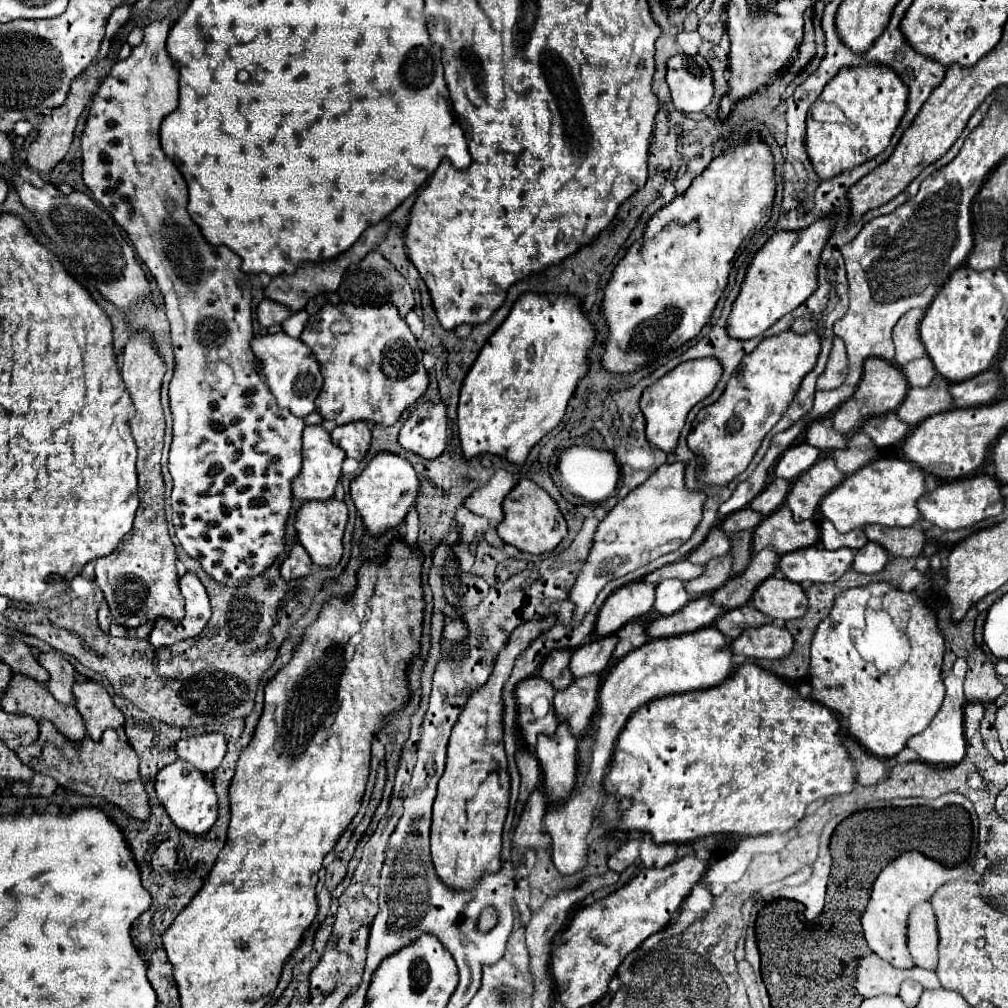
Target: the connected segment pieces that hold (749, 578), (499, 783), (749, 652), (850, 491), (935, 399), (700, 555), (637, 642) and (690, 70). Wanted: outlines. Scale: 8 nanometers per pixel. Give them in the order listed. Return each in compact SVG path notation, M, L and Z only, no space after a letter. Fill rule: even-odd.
M767 547L759 553L755 553L751 557L749 567L743 573L739 573L737 577L727 581L723 587L719 587L713 593L713 601L727 609L747 605L751 601L755 589L777 571L777 561L779 561L779 555L773 547Z
M555 615L541 621L525 621L519 625L507 645L497 655L493 673L487 683L477 687L467 699L449 739L447 765L439 781L437 799L433 805L431 855L441 881L453 889L473 887L483 873L501 869L501 833L509 809L509 771L503 749L503 687L509 679L515 659L541 633L555 625Z
M763 625L759 629L745 629L729 647L735 655L757 659L783 659L793 649L793 637L785 627Z
M883 457L849 475L837 489L833 489L821 501L821 513L833 521L835 529L841 533L873 523L885 527L911 527L921 519L917 501L923 493L925 471L921 471L921 467L901 457Z
M935 375L929 387L909 389L905 401L897 409L897 415L901 421L915 427L927 417L945 413L949 409L953 409L953 397L949 397L949 381L941 375Z
M715 525L715 527L709 531L707 539L705 539L697 549L693 549L693 553L691 553L687 559L689 559L691 563L701 563L701 565L705 565L705 563L711 561L713 557L719 557L719 555L729 553L729 549L731 549L731 539L729 539L729 535L725 535L725 531L723 531L719 525Z
M637 619L637 621L631 621L629 625L625 625L617 633L619 635L619 645L615 647L615 653L613 653L615 659L625 657L633 649L637 649L637 647L641 647L649 641L649 637L645 637L645 625L647 625L647 619Z
M673 55L667 61L667 85L673 105L683 113L699 113L711 103L713 77L701 55Z

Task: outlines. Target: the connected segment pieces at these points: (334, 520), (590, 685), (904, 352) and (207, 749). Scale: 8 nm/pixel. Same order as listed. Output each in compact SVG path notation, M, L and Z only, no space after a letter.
M339 499L331 501L307 501L297 513L297 533L299 533L299 543L305 547L309 553L313 565L319 567L337 567L343 555L343 531L347 523L347 507Z
M599 673L591 677L575 679L567 689L555 693L555 711L561 721L569 721L573 735L583 735L595 715L597 709L597 693L599 693Z
M911 309L899 319L899 323L893 329L893 341L897 351L895 363L899 367L925 355L925 347L919 339L919 323L923 315L925 315L925 309Z
M211 733L211 735L195 735L189 739L181 739L175 747L177 757L189 765L193 765L197 771L209 775L219 769L223 757L225 757L225 739L223 735Z

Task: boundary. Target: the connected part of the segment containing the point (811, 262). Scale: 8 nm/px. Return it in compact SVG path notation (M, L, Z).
M831 213L825 219L817 219L807 229L799 231L777 231L753 257L741 293L733 303L727 331L737 339L759 337L783 315L791 313L803 305L817 289L817 265L821 259L821 249L827 245L837 223L837 213Z

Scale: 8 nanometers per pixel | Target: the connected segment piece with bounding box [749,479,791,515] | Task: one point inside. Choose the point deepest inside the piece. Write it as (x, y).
(771, 499)

